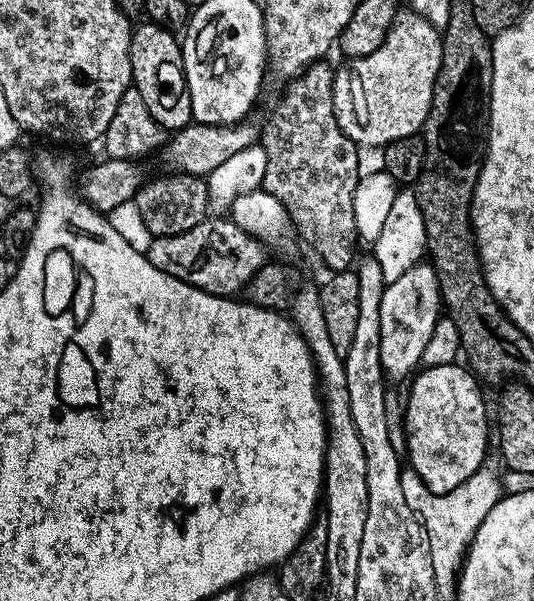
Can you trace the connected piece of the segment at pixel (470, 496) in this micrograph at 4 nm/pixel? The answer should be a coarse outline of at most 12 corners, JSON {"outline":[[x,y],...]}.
{"outline":[[479,467],[432,494],[412,468],[403,496],[425,525],[433,576],[456,579],[502,479]]}

